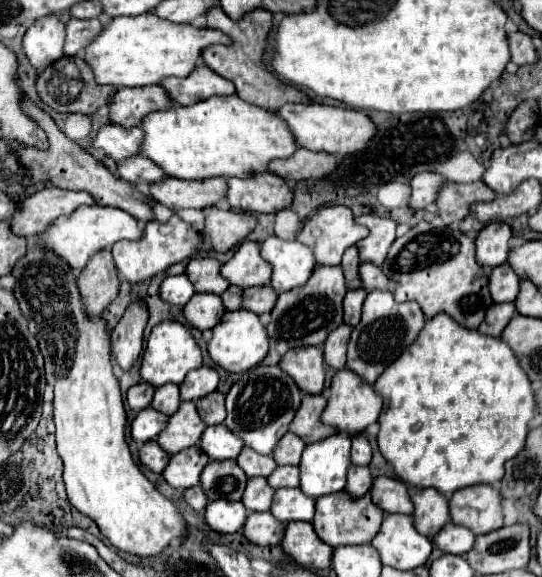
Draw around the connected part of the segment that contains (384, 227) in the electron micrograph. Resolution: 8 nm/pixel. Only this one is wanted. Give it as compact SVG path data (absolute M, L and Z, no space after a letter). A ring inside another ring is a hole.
M360 215L356 217L356 223L368 227L370 231L368 237L358 243L360 261L382 265L390 245L396 239L396 223L388 217L376 217L376 215Z

